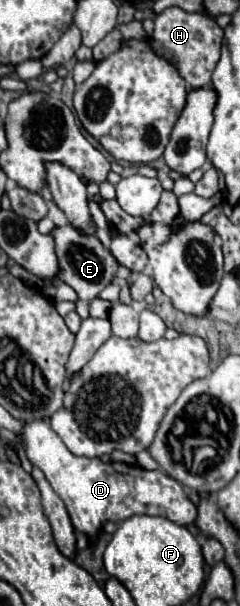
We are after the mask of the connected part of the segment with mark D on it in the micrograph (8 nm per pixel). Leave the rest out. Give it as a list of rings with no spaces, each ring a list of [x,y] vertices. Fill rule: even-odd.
[[[24,421],[20,449],[28,461],[38,467],[58,497],[64,501],[76,531],[94,539],[106,521],[124,521],[130,515],[160,515],[178,525],[192,525],[196,519],[196,505],[188,501],[184,487],[162,471],[146,471],[142,467],[128,467],[126,463],[102,463],[100,459],[76,457],[68,451],[62,439],[52,431],[48,421]]]

